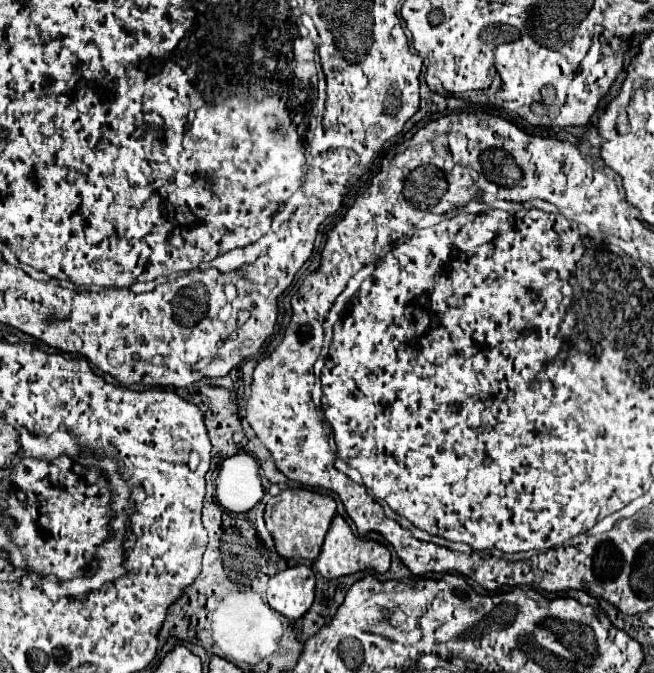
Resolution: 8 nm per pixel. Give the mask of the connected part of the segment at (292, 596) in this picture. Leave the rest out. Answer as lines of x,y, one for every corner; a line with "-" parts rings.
304,565
288,567
268,581
268,603
288,619
300,619
314,601
314,571

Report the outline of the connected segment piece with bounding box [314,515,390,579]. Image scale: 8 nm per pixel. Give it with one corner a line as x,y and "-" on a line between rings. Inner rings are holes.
336,515
330,529
328,529
328,535
324,539
322,551
320,551
314,567
324,579
338,579
344,575
358,573
358,571
366,571
366,569
374,571
374,573
386,573
390,567
390,551
372,539
364,539
364,537
354,535
352,529
348,527
348,523
340,515

